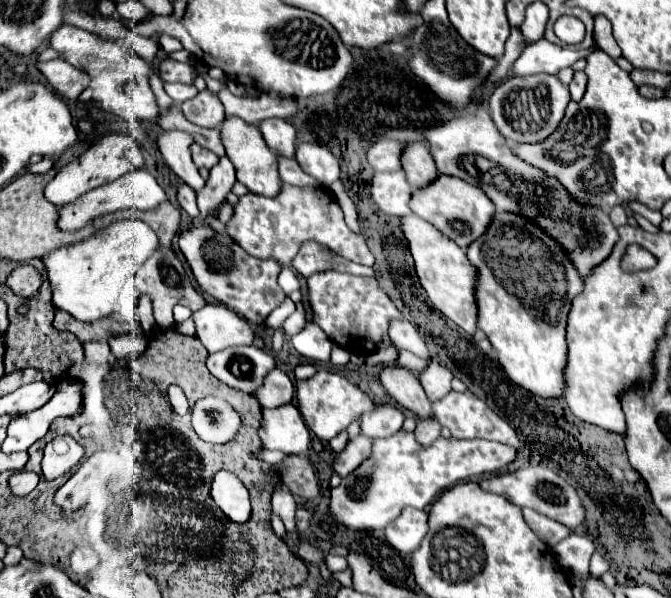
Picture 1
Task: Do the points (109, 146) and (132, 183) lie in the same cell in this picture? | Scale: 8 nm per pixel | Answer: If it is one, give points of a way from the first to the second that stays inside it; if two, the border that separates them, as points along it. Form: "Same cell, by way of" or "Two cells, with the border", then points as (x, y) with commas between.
Two cells, with the border (57, 206), (75, 201), (78, 197), (81, 197), (81, 194), (100, 187), (100, 185), (107, 185), (131, 173), (133, 170), (145, 168)

